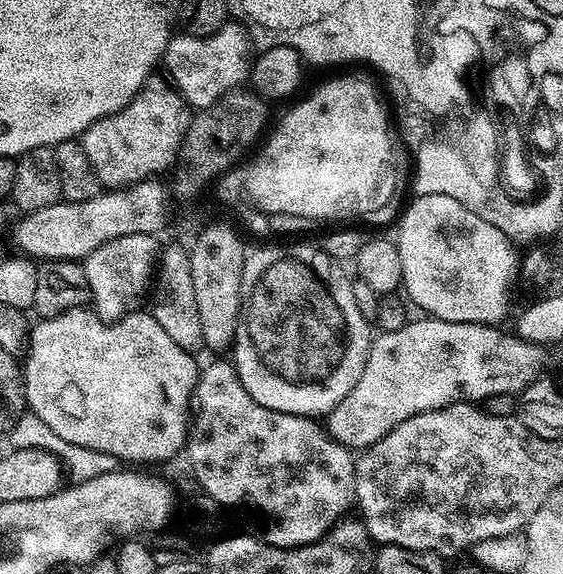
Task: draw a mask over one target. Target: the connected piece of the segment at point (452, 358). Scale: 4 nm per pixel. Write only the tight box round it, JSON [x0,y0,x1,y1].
[327,317,546,449]

